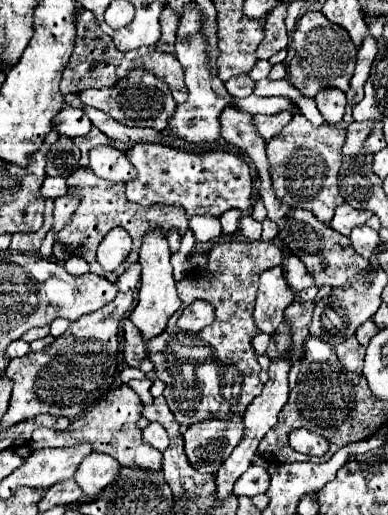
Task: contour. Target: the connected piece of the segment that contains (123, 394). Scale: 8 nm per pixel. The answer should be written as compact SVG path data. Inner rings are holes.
M121 386L117 390L111 390L99 404L93 406L93 410L85 412L81 418L73 420L67 430L51 430L51 428L37 428L31 436L29 448L31 450L45 450L45 448L65 448L65 446L77 446L77 444L91 444L95 452L103 452L113 456L121 466L139 466L149 470L161 470L163 454L143 442L141 430L137 428L137 420L141 418L141 400L139 396L129 388Z

